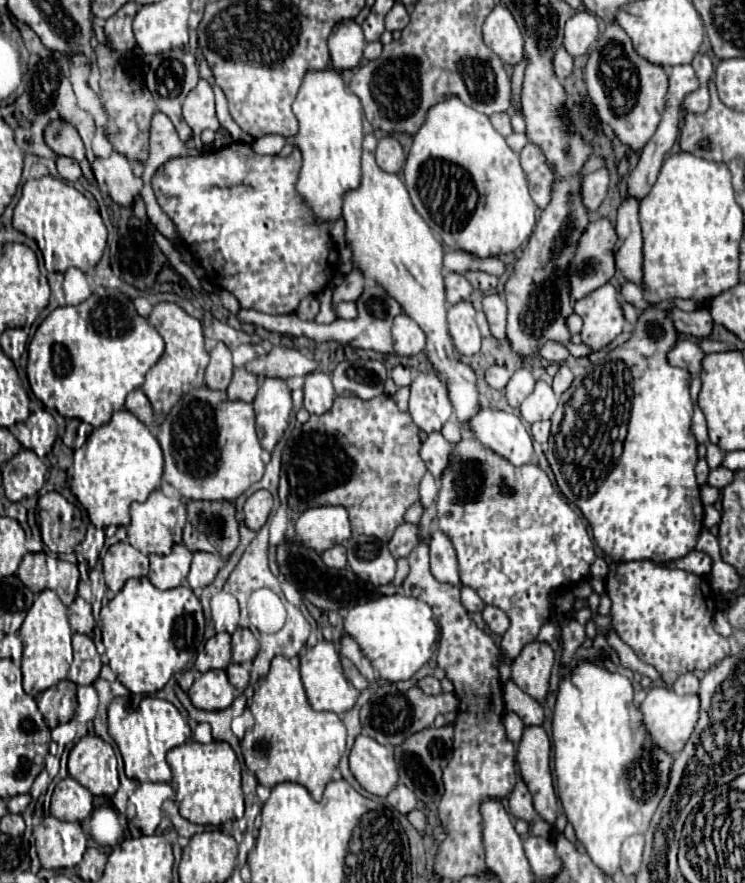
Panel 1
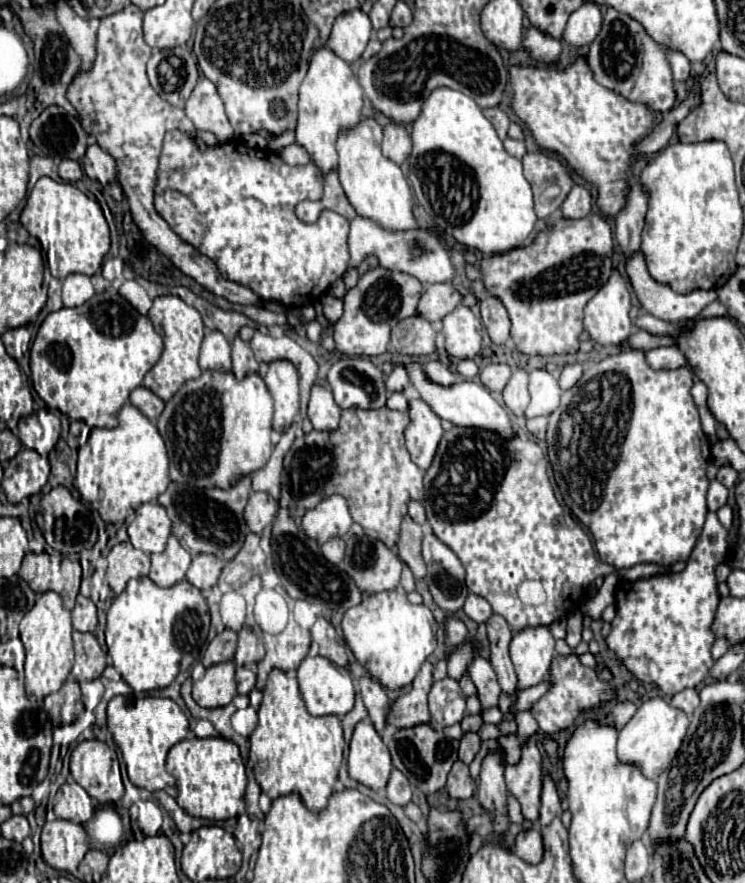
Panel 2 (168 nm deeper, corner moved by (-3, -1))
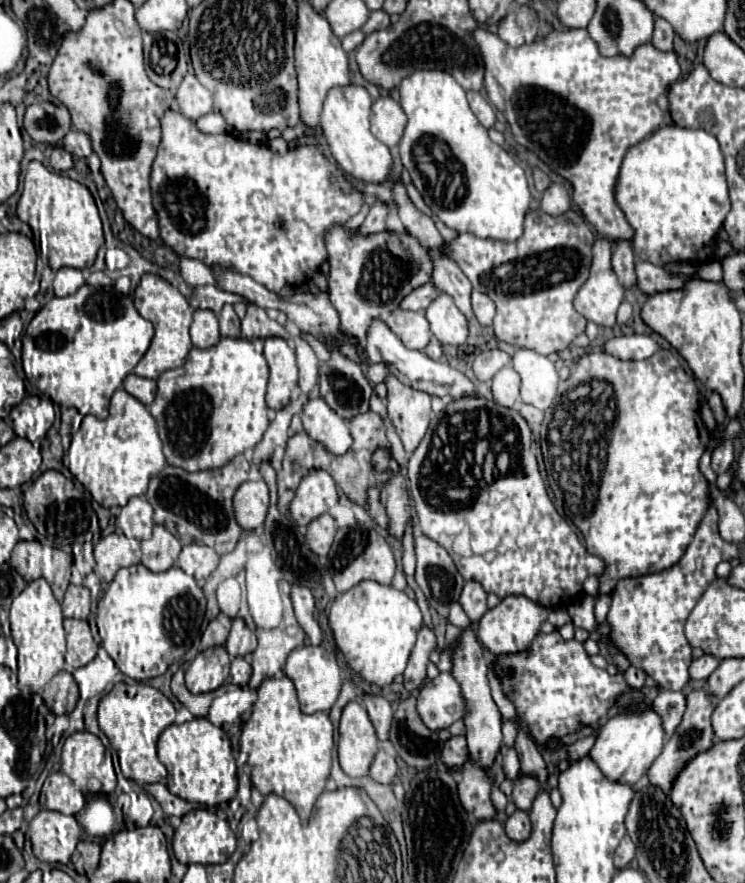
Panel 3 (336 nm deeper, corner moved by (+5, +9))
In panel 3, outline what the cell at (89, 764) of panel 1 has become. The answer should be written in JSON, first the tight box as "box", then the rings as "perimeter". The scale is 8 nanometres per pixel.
{"box":[60,731,106,793],"perimeter":[[[88,731],[74,733],[64,741],[60,771],[66,773],[74,785],[86,793],[88,781],[96,777],[96,771],[104,763],[104,753],[106,749],[96,735]]]}

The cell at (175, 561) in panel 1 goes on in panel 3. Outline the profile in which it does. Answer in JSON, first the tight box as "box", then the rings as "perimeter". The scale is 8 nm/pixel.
{"box":[142,525,180,573],"perimeter":[[[156,525],[152,537],[142,541],[142,565],[154,573],[166,571],[176,563],[180,549],[180,541],[164,525]]]}

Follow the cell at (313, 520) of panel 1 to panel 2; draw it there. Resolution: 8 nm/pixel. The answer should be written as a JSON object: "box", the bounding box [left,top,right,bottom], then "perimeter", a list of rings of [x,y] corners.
{"box":[302,495,352,545],"perimeter":[[[332,495],[324,499],[320,505],[306,511],[302,517],[302,529],[318,545],[334,537],[344,537],[350,531],[352,523],[352,515],[342,495]]]}

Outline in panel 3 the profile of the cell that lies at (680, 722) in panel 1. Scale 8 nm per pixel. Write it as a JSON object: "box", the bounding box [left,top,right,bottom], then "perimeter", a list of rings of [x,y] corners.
{"box":[590,707,664,785],"perimeter":[[[642,707],[632,713],[620,713],[606,721],[600,727],[594,747],[590,749],[590,759],[600,767],[608,781],[618,781],[634,785],[650,769],[654,759],[662,753],[664,747],[664,729],[662,717],[650,707]]]}

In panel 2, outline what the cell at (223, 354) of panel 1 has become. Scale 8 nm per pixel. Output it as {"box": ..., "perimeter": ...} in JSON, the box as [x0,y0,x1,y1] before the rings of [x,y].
{"box":[200,331,232,371],"perimeter":[[[208,331],[202,341],[200,367],[202,371],[232,371],[232,345],[220,331]]]}

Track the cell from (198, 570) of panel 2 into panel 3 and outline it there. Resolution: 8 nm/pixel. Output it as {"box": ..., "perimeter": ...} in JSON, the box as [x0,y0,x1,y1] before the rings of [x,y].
{"box":[176,545,220,581],"perimeter":[[[186,545],[186,547],[182,547],[182,551],[176,559],[176,565],[184,573],[188,573],[196,581],[200,581],[200,579],[206,579],[218,567],[218,559],[220,559],[220,555],[214,553],[214,549],[210,549],[206,545]]]}

